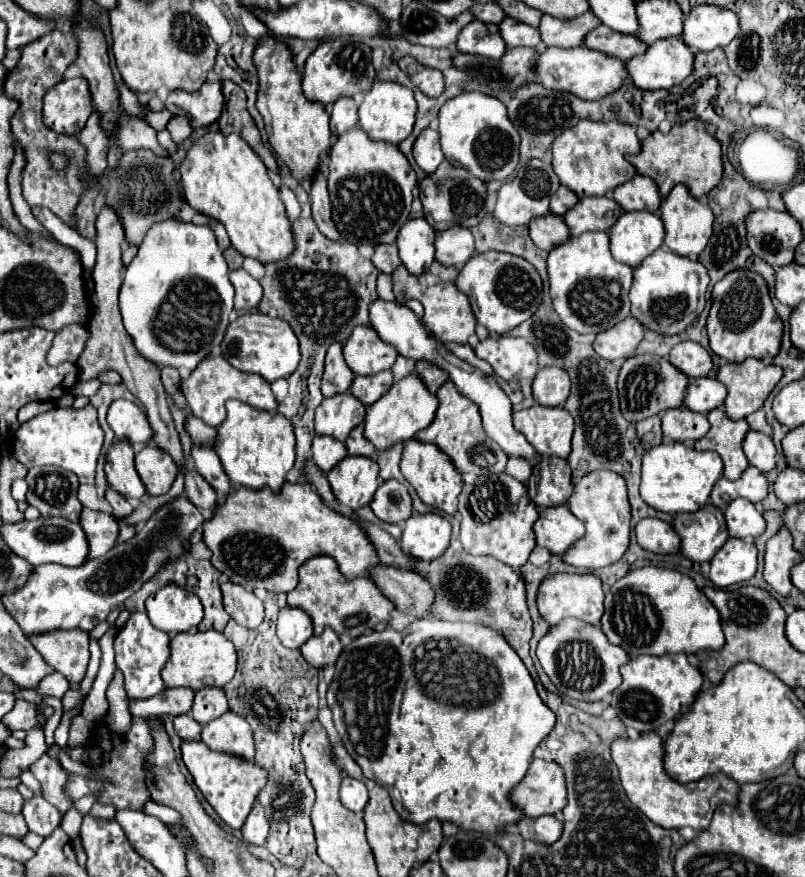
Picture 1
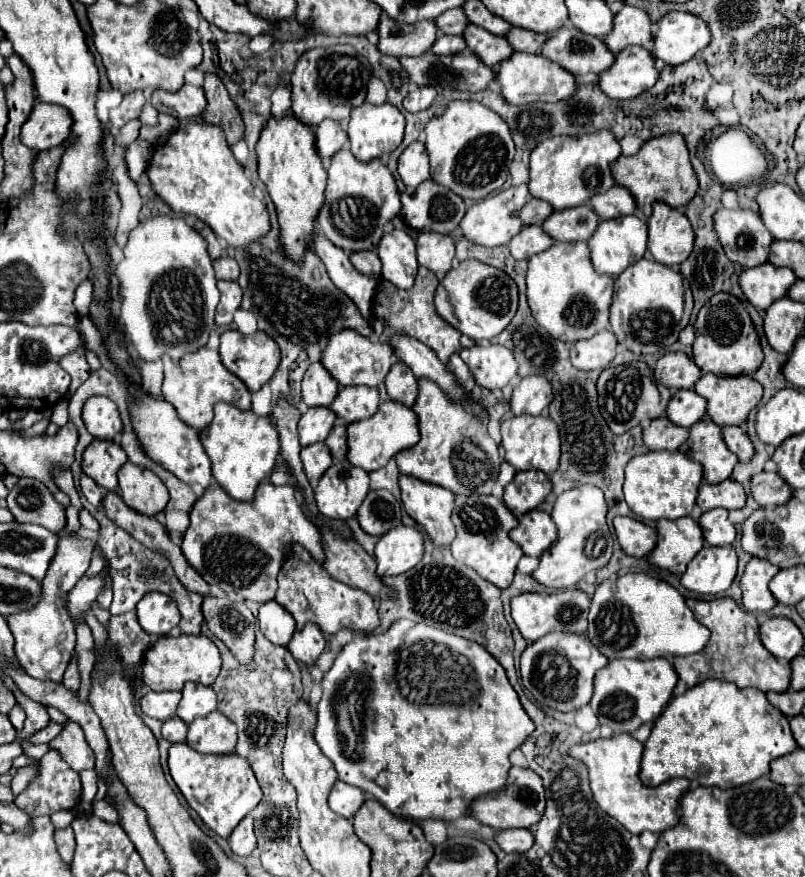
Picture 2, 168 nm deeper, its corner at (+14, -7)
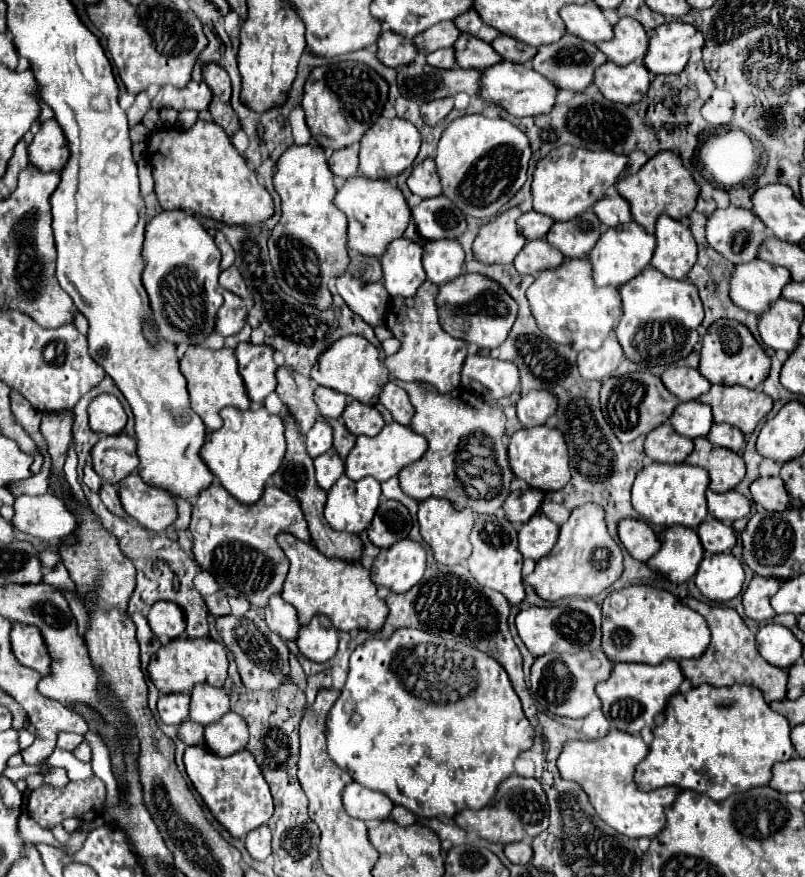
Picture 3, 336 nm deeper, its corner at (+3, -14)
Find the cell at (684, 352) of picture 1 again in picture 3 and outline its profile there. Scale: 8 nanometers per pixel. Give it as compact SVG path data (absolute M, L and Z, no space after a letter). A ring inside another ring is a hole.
M687 366L667 368L663 372L661 380L669 388L669 392L675 394L681 402L695 400L695 398L699 398L701 394L705 394L711 388L711 382L705 380L705 376L701 376L699 370L687 368Z

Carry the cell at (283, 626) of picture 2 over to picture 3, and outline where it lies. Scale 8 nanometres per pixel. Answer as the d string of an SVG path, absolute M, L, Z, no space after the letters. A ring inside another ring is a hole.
M273 596L265 608L265 622L271 632L279 634L283 640L295 640L301 628L297 620L297 610L287 604L281 596Z

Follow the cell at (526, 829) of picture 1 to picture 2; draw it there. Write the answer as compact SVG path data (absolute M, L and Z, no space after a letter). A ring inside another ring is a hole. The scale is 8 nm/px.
M506 829L496 833L496 843L506 853L522 853L534 845L534 835L528 829Z

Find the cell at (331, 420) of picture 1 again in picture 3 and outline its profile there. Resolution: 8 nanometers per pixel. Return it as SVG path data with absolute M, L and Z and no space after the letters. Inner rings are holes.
M319 418L315 426L307 432L307 454L311 458L317 458L331 446L333 446L333 428L323 418Z

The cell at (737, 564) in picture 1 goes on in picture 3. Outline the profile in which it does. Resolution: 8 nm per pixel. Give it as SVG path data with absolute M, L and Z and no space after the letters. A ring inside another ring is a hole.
M731 552L707 554L695 574L695 586L713 602L727 602L735 598L745 582L741 562Z

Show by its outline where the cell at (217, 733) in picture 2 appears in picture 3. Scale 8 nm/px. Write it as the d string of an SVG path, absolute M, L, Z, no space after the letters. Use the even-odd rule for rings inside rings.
M227 712L219 722L205 726L205 744L217 756L231 756L239 750L245 750L247 740L247 724L235 712Z

